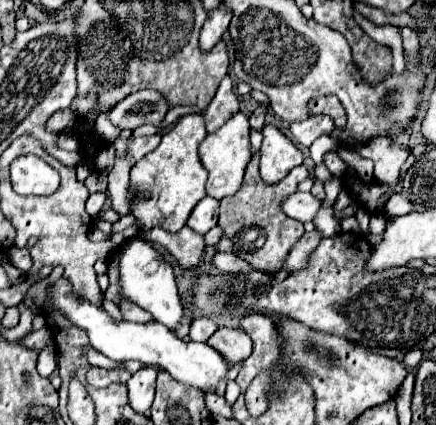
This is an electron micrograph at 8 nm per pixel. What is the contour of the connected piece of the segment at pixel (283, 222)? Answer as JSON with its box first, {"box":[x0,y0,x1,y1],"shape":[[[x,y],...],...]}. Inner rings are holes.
{"box":[218,154,308,272],"shape":[[[256,154],[244,174],[244,184],[236,196],[228,196],[220,200],[220,220],[218,224],[224,230],[224,236],[218,244],[218,252],[234,252],[236,256],[248,260],[258,270],[278,272],[282,268],[282,262],[286,260],[290,248],[298,242],[298,238],[304,234],[304,226],[298,220],[288,218],[280,210],[280,200],[292,192],[296,192],[298,182],[308,178],[306,166],[296,166],[288,176],[276,184],[264,184],[264,180],[258,174],[258,162],[260,154]]]}

